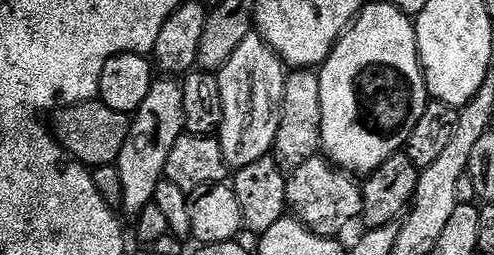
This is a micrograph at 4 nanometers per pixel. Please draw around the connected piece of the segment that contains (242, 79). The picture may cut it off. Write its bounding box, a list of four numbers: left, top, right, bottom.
[216,34,286,169]

